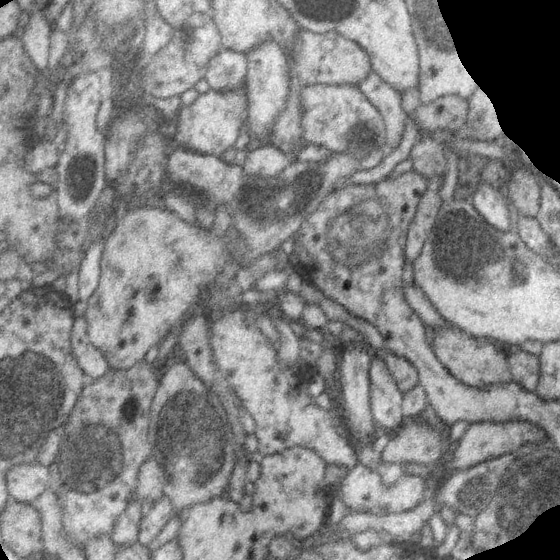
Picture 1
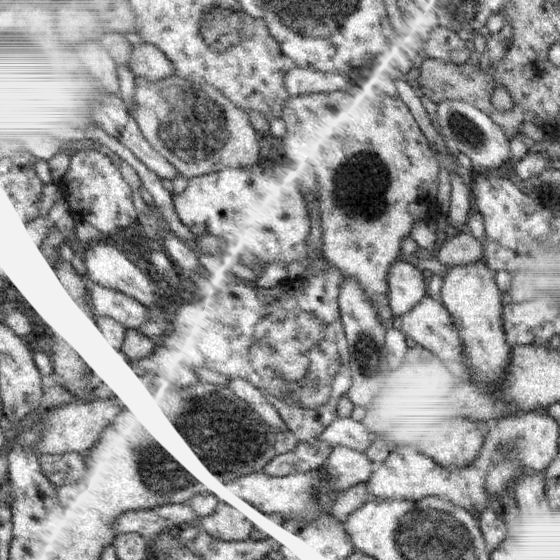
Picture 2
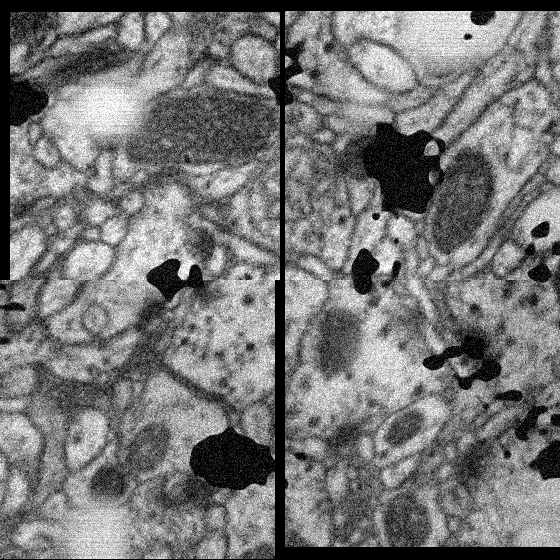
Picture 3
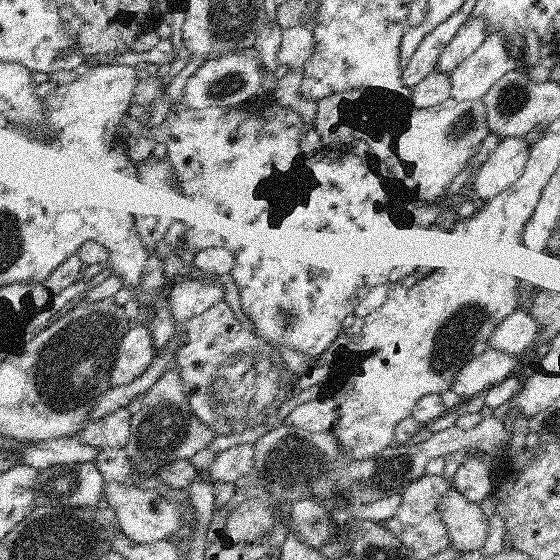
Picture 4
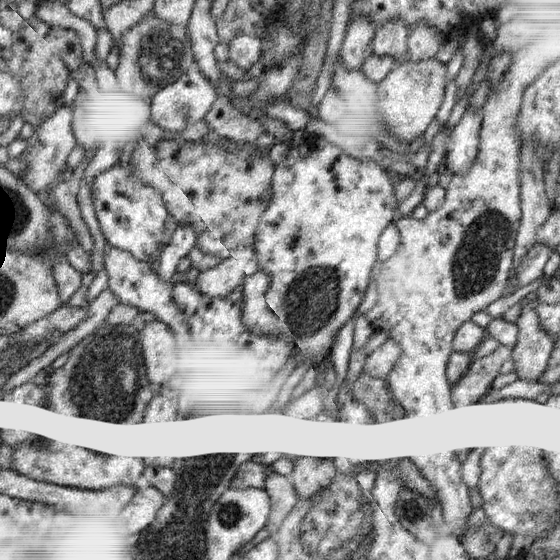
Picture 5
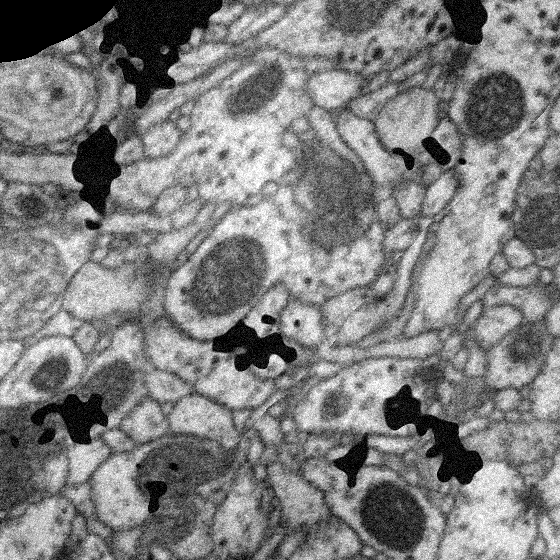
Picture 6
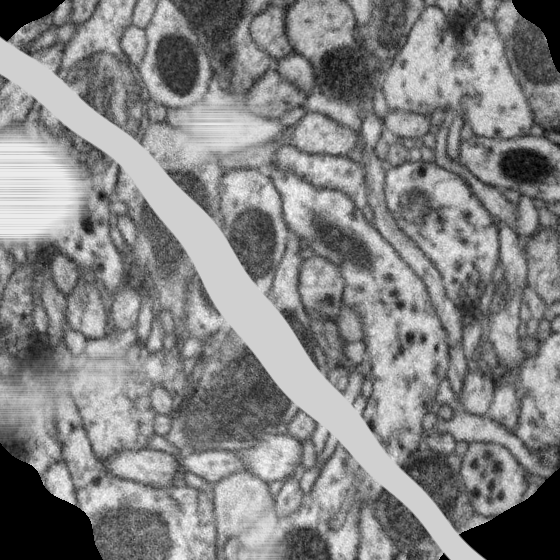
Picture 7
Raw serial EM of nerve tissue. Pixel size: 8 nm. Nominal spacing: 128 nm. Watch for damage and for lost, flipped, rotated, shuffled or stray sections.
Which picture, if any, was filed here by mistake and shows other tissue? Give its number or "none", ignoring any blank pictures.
none

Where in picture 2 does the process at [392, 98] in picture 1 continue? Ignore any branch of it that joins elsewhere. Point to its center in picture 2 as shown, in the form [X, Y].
[344, 432]

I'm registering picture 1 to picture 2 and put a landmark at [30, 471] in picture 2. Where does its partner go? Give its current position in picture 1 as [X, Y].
[544, 393]

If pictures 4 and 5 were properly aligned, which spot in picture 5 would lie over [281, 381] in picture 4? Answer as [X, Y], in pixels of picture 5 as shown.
[322, 350]

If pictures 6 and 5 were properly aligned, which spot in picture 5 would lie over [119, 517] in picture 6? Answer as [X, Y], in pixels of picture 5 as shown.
[84, 479]

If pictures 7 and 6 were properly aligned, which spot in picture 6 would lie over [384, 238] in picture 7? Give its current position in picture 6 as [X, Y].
[335, 356]

